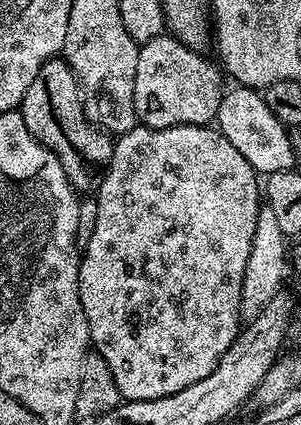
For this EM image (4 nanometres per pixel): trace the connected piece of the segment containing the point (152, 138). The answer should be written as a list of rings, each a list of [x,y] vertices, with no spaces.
[[[177,125],[167,129],[148,129],[145,127],[135,127],[128,132],[121,134],[115,140],[114,154],[110,160],[109,167],[106,168],[106,174],[102,180],[102,186],[96,190],[96,200],[98,210],[96,211],[96,231],[92,231],[92,239],[84,247],[84,256],[78,263],[78,290],[80,291],[80,303],[84,307],[84,315],[88,319],[90,328],[90,344],[93,352],[104,355],[104,363],[108,363],[108,368],[112,370],[112,379],[116,379],[116,387],[120,395],[127,401],[147,401],[148,399],[160,399],[164,395],[176,395],[176,391],[184,391],[184,387],[192,387],[192,383],[200,383],[220,363],[224,351],[232,347],[232,343],[238,338],[240,332],[240,318],[242,315],[240,305],[240,285],[244,283],[244,266],[248,263],[248,251],[252,251],[252,235],[256,232],[256,215],[261,211],[264,204],[263,194],[260,192],[260,177],[254,172],[252,163],[228,143],[228,139],[223,133],[218,132],[217,128],[207,127],[205,125]]]

